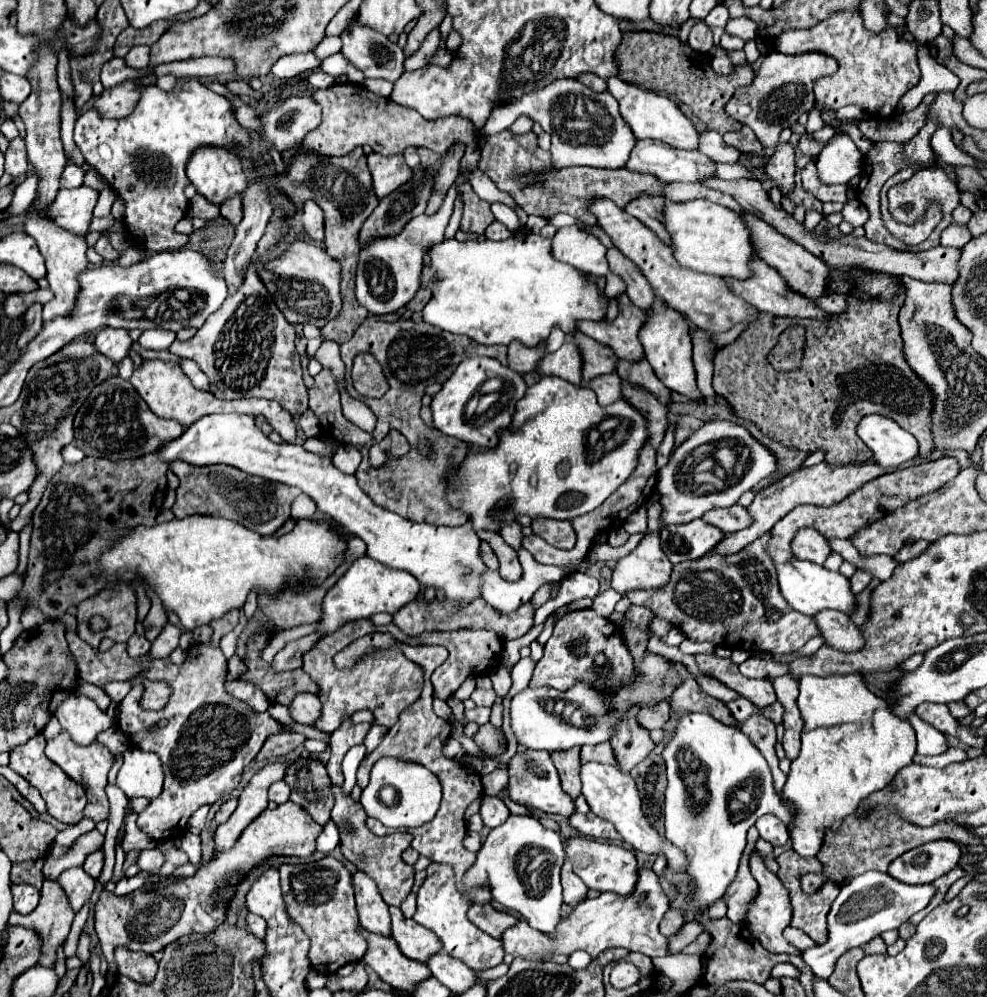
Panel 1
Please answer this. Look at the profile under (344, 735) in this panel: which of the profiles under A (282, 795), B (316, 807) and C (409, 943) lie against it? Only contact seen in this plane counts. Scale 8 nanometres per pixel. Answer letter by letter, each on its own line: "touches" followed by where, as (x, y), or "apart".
A: apart
B: touches (329, 775)
C: apart

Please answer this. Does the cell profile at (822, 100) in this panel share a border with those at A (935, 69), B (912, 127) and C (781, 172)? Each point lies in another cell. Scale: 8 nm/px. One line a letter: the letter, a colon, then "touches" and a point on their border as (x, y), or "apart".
A: touches (917, 82)
B: touches (883, 119)
C: apart

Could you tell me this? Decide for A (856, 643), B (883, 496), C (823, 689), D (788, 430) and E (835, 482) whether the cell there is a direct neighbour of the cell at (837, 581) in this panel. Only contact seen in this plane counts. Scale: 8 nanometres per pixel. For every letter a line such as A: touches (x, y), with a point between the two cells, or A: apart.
A: touches (831, 609)
B: touches (786, 561)
C: apart
D: apart
E: apart

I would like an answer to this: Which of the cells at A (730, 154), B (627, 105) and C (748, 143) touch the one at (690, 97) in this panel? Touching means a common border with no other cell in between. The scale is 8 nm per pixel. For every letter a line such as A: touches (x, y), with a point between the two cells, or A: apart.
A: touches (714, 130)
B: touches (647, 89)
C: touches (733, 131)

